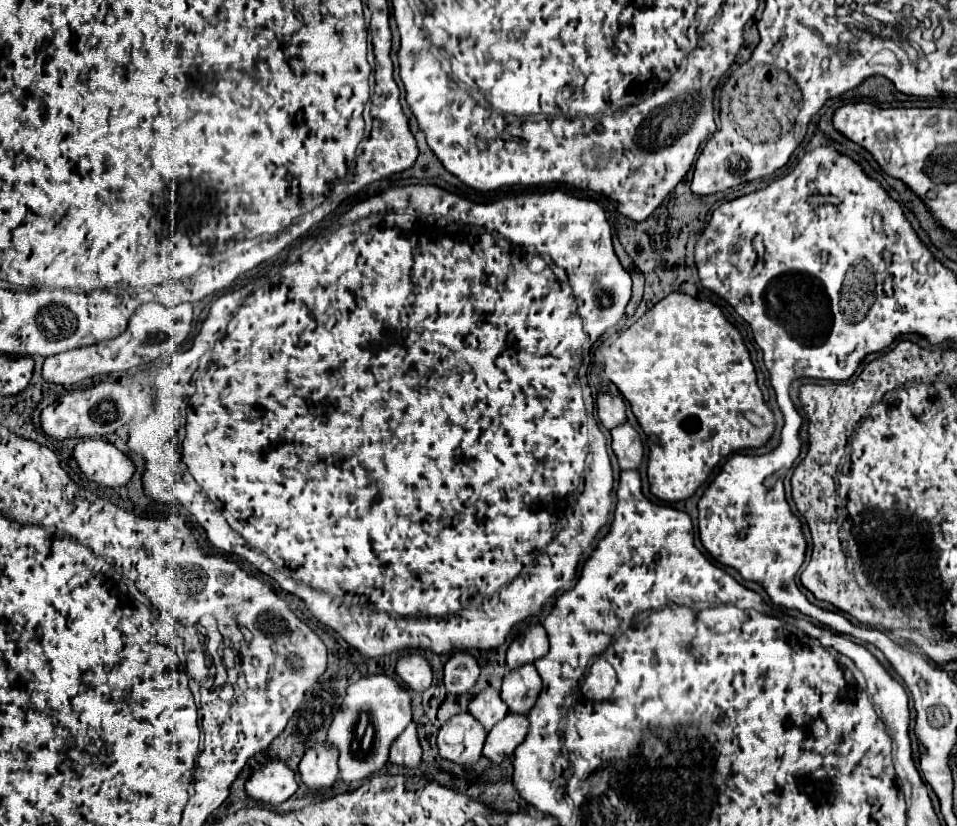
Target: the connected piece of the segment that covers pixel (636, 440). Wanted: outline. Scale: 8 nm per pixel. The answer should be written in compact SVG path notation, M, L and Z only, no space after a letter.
M623 423L621 427L615 427L611 431L611 437L613 437L611 447L617 455L621 471L639 469L643 461L643 443L639 433L629 423Z

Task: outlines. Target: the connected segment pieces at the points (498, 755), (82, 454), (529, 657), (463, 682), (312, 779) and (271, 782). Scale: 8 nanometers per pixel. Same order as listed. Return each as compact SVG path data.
M507 713L507 717L499 721L487 735L483 755L491 763L503 763L515 751L515 747L525 739L527 727L529 727L527 717Z
M87 439L77 443L73 457L85 477L103 487L123 487L135 471L133 463L117 451L113 443L103 439Z
M529 625L509 645L507 667L509 669L519 669L521 665L535 663L537 659L545 657L547 651L549 651L549 641L547 641L545 629L541 625Z
M455 653L445 663L445 687L453 695L467 693L475 687L479 679L479 665L467 653Z
M325 741L313 745L305 751L301 763L299 763L301 781L307 785L307 789L317 791L321 787L333 787L337 781L337 749L329 747Z
M269 761L249 777L245 791L253 801L279 807L297 791L295 773L283 761Z

